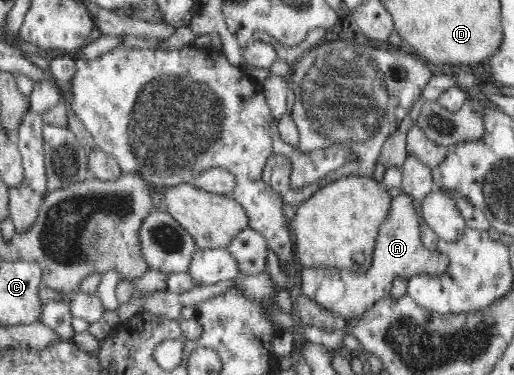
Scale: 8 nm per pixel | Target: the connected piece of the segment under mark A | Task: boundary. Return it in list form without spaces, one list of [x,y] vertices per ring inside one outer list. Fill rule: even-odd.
[[[404,193],[391,199],[389,214],[378,230],[373,260],[368,270],[358,273],[336,267],[304,267],[300,273],[301,293],[318,306],[332,309],[332,312],[346,320],[360,319],[366,311],[374,307],[374,303],[389,297],[393,281],[397,277],[410,279],[420,273],[442,275],[449,265],[449,259],[444,253],[428,251],[422,245],[420,233],[422,223],[418,222],[418,214],[412,200]]]

